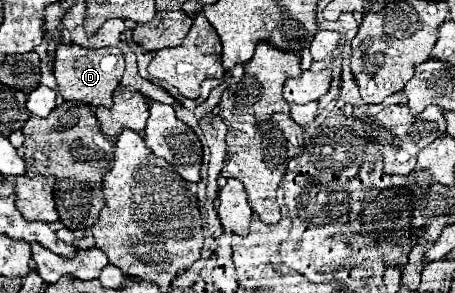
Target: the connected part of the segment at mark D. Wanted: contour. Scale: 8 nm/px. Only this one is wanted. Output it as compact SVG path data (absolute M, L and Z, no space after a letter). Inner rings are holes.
M61 42L55 52L55 80L57 80L57 90L63 96L63 100L77 100L85 102L91 106L113 106L111 94L117 88L121 76L123 76L123 54L119 48L85 48L77 46L73 42Z

